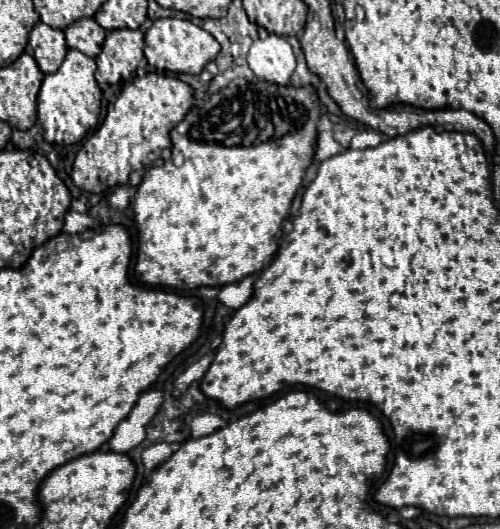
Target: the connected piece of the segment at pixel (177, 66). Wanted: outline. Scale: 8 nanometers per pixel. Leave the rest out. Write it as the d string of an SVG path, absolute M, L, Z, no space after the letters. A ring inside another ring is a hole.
M157 19L149 31L144 34L145 47L144 55L152 67L158 73L191 73L191 75L199 75L205 65L209 61L213 61L219 53L219 43L215 41L215 37L207 31L203 31L201 27L193 25L187 19Z

